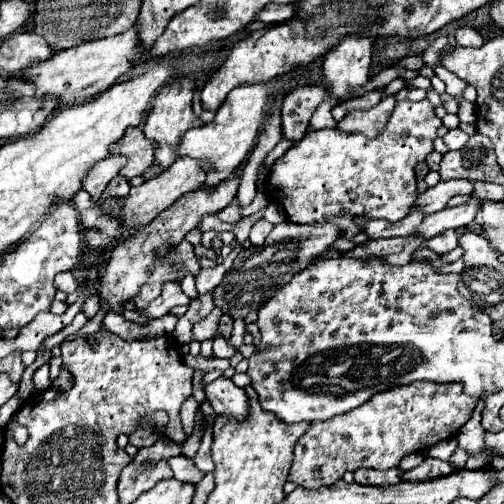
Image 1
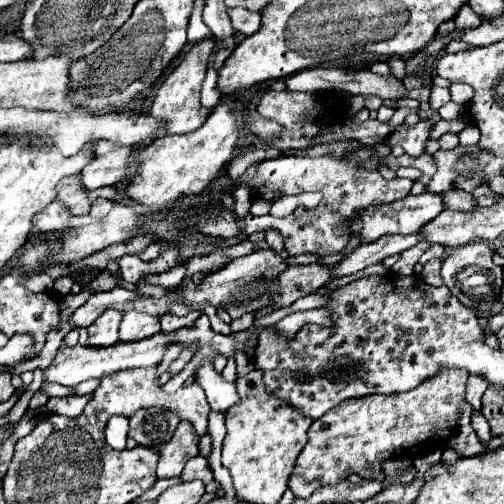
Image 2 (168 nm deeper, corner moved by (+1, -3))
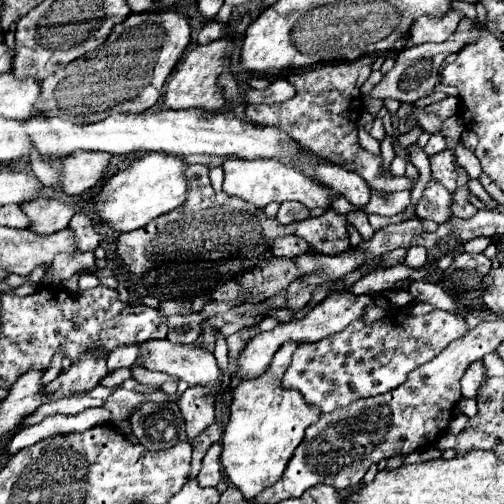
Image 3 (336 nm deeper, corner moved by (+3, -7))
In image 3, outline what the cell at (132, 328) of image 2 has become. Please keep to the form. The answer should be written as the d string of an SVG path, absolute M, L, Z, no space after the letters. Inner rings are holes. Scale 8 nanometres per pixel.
M138 344L132 346L122 346L116 348L110 356L108 356L108 372L114 372L118 368L130 368L138 356Z

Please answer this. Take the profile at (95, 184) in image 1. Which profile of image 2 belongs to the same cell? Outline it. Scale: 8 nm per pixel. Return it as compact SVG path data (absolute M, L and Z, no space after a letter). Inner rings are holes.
M80 172L62 178L58 182L56 192L58 192L58 200L62 200L74 216L82 216L82 214L90 212L92 202L86 196L86 192L82 190L82 174Z

